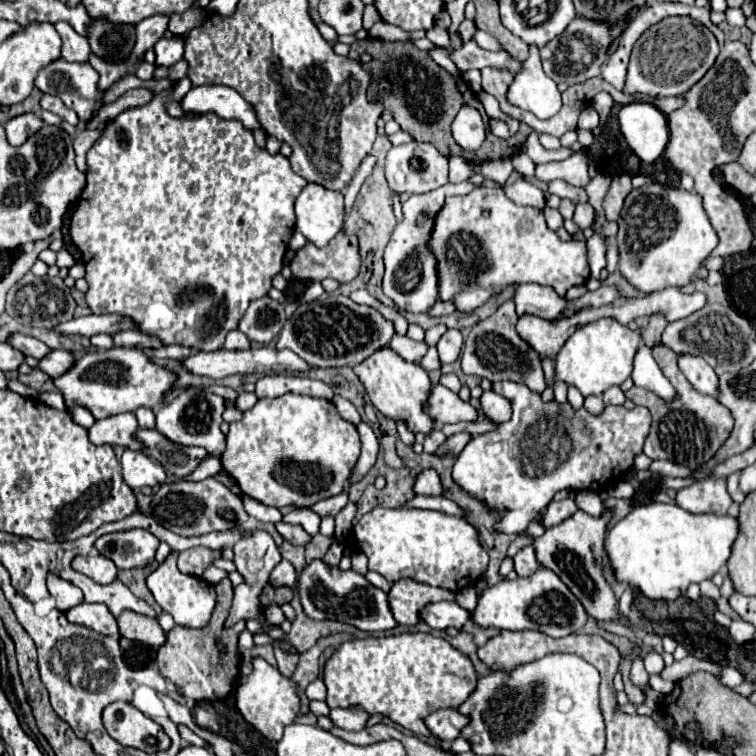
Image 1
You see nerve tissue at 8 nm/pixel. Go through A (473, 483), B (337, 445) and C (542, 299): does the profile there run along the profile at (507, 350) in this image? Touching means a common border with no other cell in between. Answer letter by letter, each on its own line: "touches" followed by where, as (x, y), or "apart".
A: touches (518, 383)
B: apart
C: touches (515, 308)

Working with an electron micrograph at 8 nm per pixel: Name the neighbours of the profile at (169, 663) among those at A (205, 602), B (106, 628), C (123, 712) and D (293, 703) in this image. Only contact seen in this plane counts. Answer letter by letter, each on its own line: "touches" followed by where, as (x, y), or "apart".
A: touches (210, 616)
B: apart
C: apart
D: touches (234, 688)

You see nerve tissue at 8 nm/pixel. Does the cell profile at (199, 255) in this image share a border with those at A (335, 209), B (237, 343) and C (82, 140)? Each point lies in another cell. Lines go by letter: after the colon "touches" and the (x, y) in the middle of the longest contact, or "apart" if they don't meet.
A: touches (294, 205)
B: touches (225, 336)
C: touches (90, 148)

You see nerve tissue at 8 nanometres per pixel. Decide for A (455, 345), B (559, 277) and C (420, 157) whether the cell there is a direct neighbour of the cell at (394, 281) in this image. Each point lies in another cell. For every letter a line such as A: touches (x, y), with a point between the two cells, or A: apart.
A: apart
B: touches (431, 237)
C: touches (429, 190)

